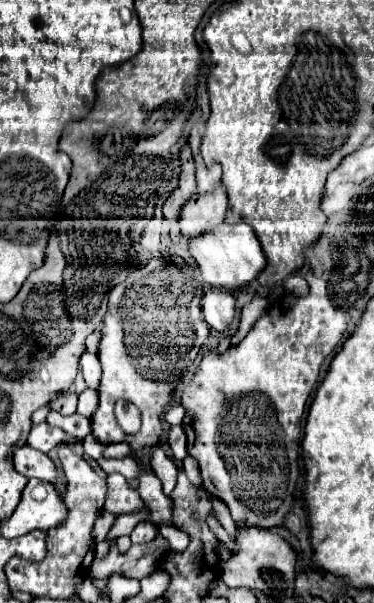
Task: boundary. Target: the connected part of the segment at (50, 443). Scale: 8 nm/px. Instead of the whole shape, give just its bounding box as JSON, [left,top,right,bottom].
[28,422,76,452]

